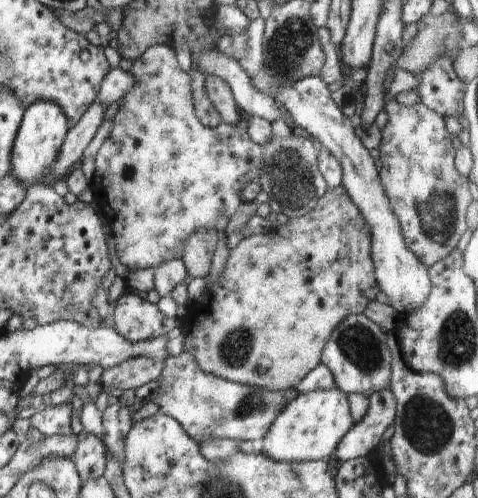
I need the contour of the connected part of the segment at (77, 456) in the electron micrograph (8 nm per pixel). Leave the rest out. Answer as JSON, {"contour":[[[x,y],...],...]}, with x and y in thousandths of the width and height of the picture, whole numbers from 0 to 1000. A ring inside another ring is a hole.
{"contour":[[[174,865],[159,876],[159,904],[146,922],[157,932],[165,958],[176,968],[207,962],[218,952],[224,926],[224,900],[213,880]]]}

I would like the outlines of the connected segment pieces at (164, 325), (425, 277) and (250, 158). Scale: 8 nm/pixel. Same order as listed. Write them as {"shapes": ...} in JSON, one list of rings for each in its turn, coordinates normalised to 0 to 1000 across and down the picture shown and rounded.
{"shapes":[[[[255,590],[241,606],[241,620],[234,631],[243,667],[272,687],[312,685],[328,681],[358,667],[368,669],[370,647],[356,647],[322,608],[293,598],[285,590]]],[[[667,153],[607,165],[573,199],[594,209],[619,255],[636,257],[649,273],[657,273],[709,325],[718,345],[713,371],[772,454],[774,510],[785,534],[787,566],[793,582],[808,590],[814,612],[831,631],[856,633],[862,624],[877,622],[891,606],[902,580],[893,534],[845,486],[835,442],[799,373],[782,317],[741,265],[743,239],[730,239],[715,229],[707,211],[695,201],[686,171]]],[[[341,88],[314,90],[297,106],[297,112],[280,120],[270,147],[280,153],[282,171],[268,189],[262,189],[249,201],[249,223],[238,233],[238,239],[234,239],[234,265],[203,307],[192,357],[192,365],[205,369],[205,382],[209,382],[205,390],[213,394],[213,398],[205,394],[205,402],[222,406],[222,414],[230,414],[230,422],[234,422],[230,426],[230,458],[234,458],[234,472],[243,480],[243,510],[247,512],[249,526],[268,538],[268,546],[295,538],[324,540],[349,522],[364,516],[374,518],[383,504],[383,490],[395,470],[408,468],[408,462],[414,460],[456,458],[458,444],[469,442],[473,426],[483,430],[498,422],[502,410],[510,408],[504,400],[508,373],[525,363],[542,361],[546,333],[550,331],[550,297],[542,289],[527,285],[527,279],[521,275],[513,231],[506,233],[504,243],[490,255],[462,245],[454,255],[439,257],[418,245],[404,211],[397,145],[385,145],[377,139],[368,122],[366,100],[360,94]]]]}

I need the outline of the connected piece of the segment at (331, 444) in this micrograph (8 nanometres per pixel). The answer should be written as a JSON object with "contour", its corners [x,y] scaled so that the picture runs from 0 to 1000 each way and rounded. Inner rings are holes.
{"contour":[[[705,777],[628,789],[565,853],[546,910],[579,926],[686,926],[741,849],[726,791]]]}

